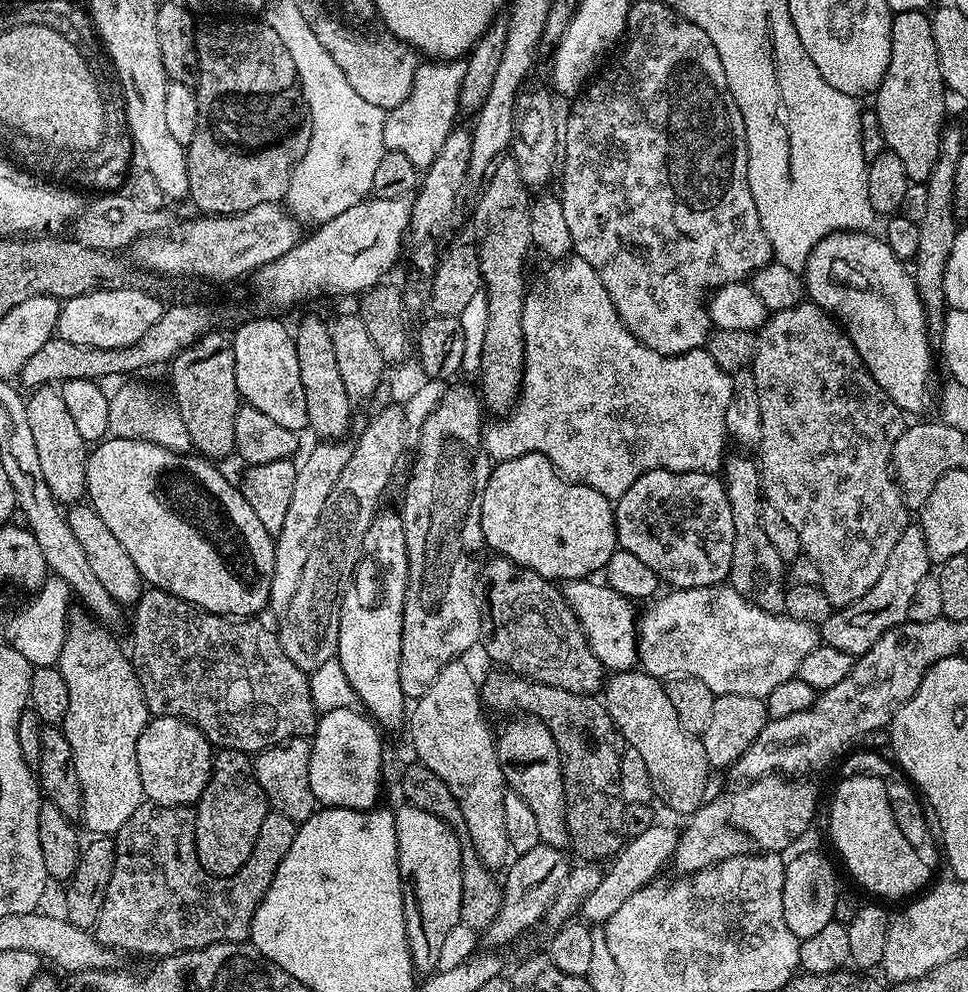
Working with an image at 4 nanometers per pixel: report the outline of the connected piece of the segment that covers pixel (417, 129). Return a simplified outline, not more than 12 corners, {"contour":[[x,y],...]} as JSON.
{"contour":[[463,61],[417,63],[385,149],[431,166],[460,112]]}

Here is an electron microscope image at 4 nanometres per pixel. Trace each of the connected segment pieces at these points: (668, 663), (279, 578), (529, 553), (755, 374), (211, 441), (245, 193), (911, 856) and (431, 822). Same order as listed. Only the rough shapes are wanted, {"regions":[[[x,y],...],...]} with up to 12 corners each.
{"regions":[[[730,586],[653,599],[650,676],[765,698],[821,643],[817,625]],[[320,442],[299,461],[275,533],[271,611],[302,582],[308,546],[334,482],[350,462],[344,442]],[[540,452],[482,494],[493,553],[553,582],[618,550],[613,501]],[[811,302],[769,315],[763,499],[833,609],[910,511],[905,413]],[[209,331],[170,364],[175,411],[212,462],[235,453],[231,339]],[[197,27],[188,196],[234,216],[288,195],[312,116],[282,38]],[[845,776],[826,832],[885,901],[915,897],[936,860],[911,845],[885,781]],[[407,802],[395,814],[408,945],[438,969],[461,923],[454,830]]]}

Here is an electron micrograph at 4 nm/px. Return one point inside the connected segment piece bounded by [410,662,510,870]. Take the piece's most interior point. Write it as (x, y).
(449, 734)

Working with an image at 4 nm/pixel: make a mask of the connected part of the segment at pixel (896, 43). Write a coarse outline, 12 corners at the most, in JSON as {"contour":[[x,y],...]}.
{"contour":[[927,11],[892,18],[874,93],[909,181],[938,162],[946,89]]}

